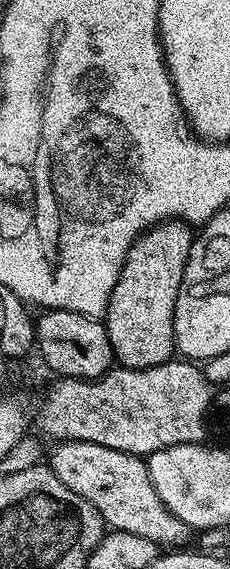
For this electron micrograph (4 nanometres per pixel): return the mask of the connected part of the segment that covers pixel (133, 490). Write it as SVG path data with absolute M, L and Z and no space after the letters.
M58 441L54 450L47 454L49 469L71 488L79 492L97 509L106 527L131 532L135 536L147 536L161 548L181 548L191 535L190 527L185 526L179 516L175 516L159 500L159 492L149 479L149 468L144 457L119 452L115 448L103 448L103 444L90 442Z

